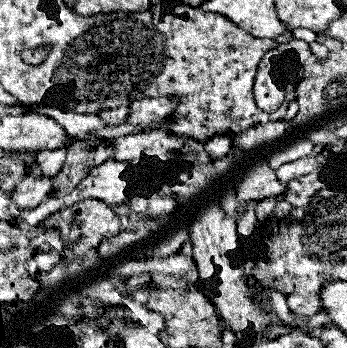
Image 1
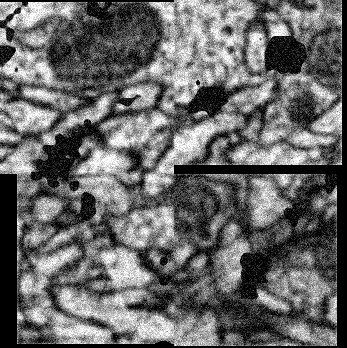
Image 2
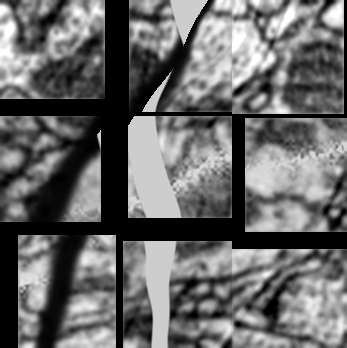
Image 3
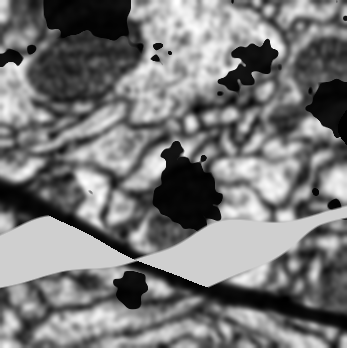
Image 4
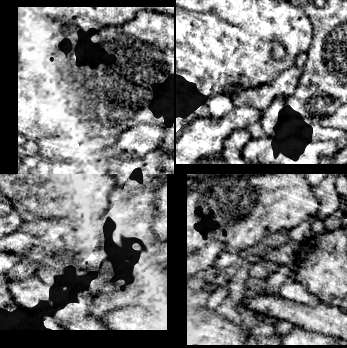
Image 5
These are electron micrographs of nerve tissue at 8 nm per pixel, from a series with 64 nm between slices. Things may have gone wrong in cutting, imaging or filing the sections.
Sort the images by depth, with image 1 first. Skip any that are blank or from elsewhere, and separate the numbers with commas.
1, 2, 5, 4, 3

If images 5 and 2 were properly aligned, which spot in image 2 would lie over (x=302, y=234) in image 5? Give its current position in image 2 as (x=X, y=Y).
(x=266, y=241)

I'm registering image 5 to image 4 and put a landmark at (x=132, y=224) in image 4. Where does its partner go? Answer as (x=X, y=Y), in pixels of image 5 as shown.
(x=150, y=194)

